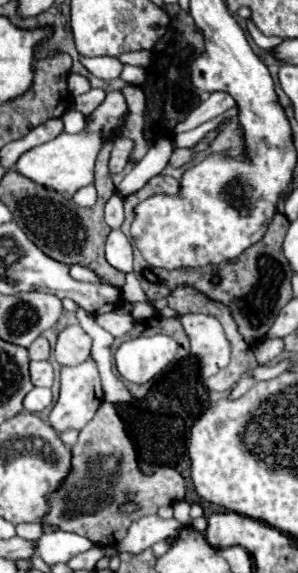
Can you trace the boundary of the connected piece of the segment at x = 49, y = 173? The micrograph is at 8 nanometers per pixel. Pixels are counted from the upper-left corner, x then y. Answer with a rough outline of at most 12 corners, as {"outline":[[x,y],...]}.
{"outline":[[108,93],[82,133],[32,147],[16,171],[72,197],[126,115]]}

